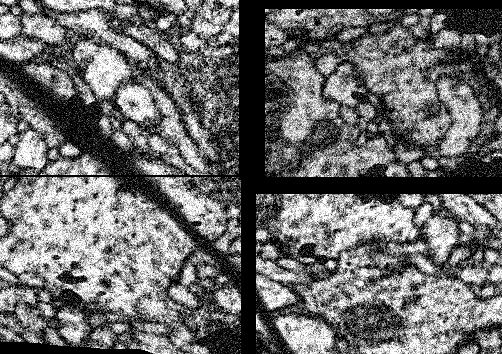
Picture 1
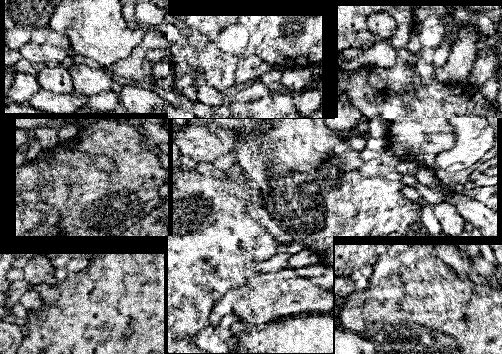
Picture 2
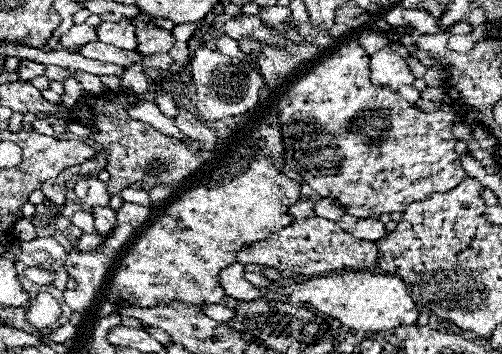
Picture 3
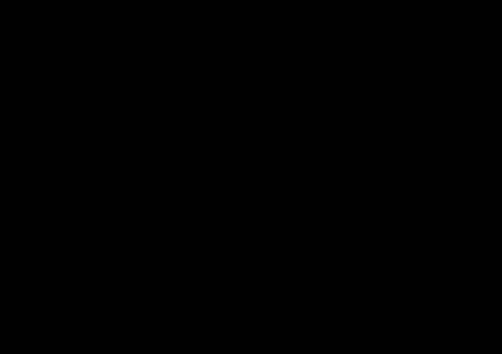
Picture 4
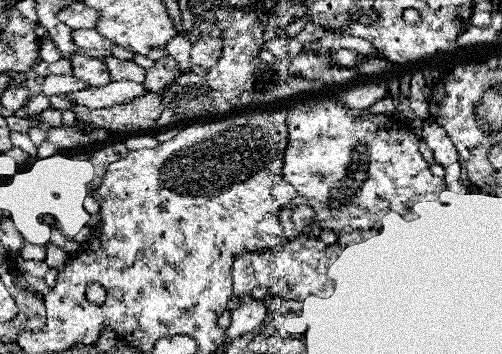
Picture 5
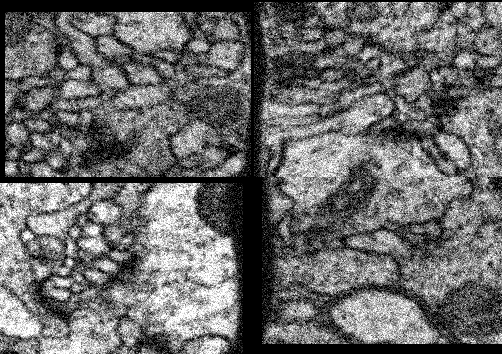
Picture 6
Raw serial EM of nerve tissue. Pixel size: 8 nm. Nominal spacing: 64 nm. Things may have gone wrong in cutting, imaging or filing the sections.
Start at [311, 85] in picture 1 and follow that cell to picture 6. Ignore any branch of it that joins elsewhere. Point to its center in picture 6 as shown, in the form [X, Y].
[358, 178]

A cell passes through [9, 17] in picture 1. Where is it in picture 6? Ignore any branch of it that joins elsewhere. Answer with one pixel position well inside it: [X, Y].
[130, 142]

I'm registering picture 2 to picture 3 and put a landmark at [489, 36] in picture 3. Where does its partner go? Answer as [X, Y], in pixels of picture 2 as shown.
[451, 91]

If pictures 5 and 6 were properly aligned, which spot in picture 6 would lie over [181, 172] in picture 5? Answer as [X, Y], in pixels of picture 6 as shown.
[221, 204]

